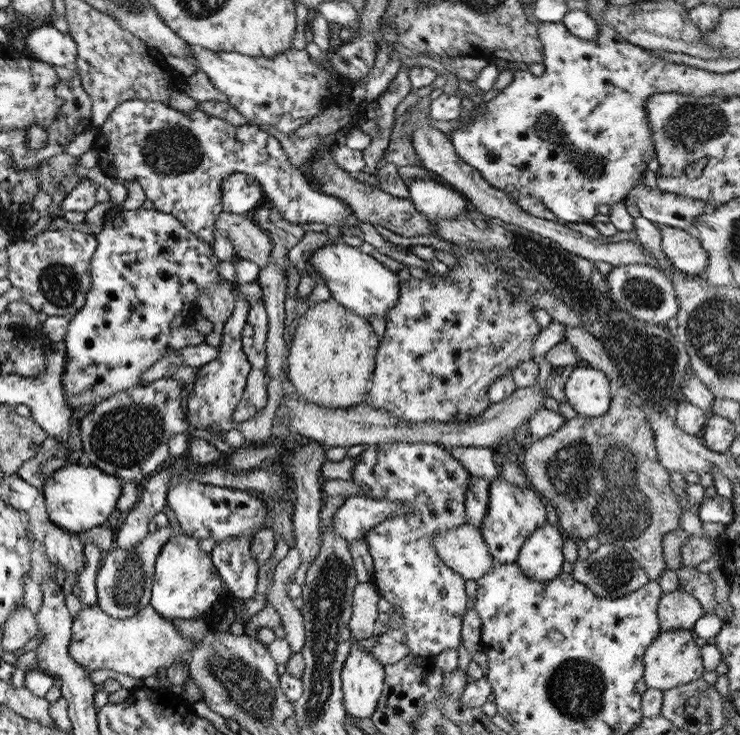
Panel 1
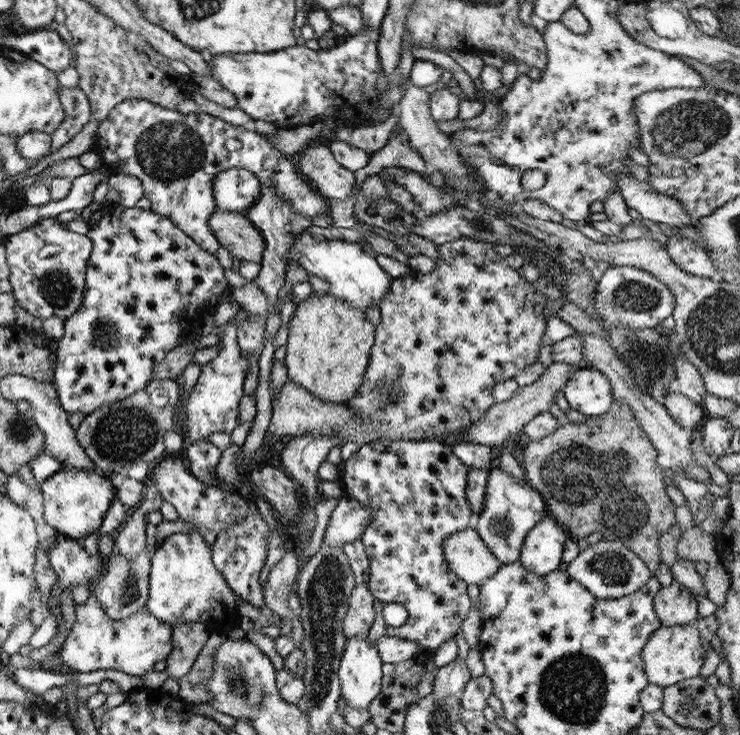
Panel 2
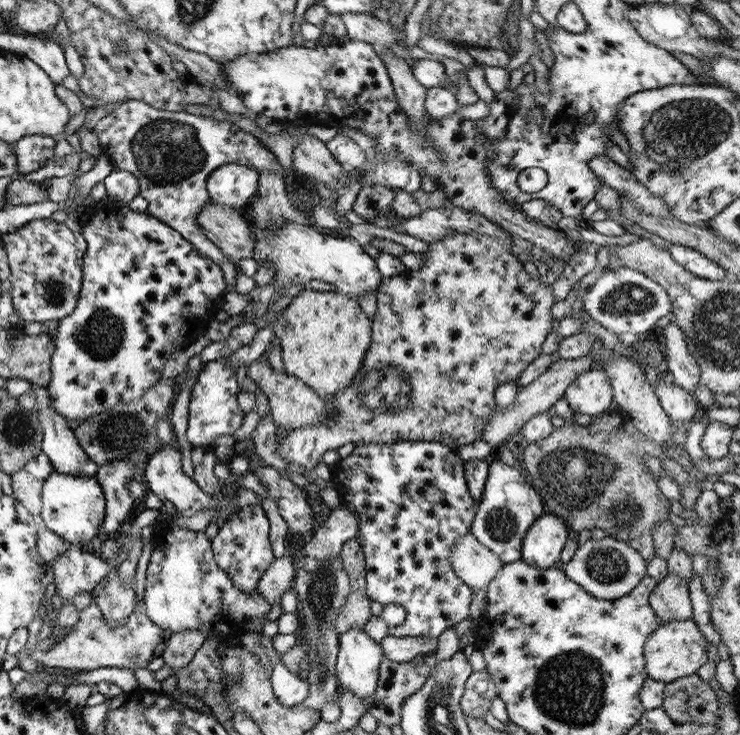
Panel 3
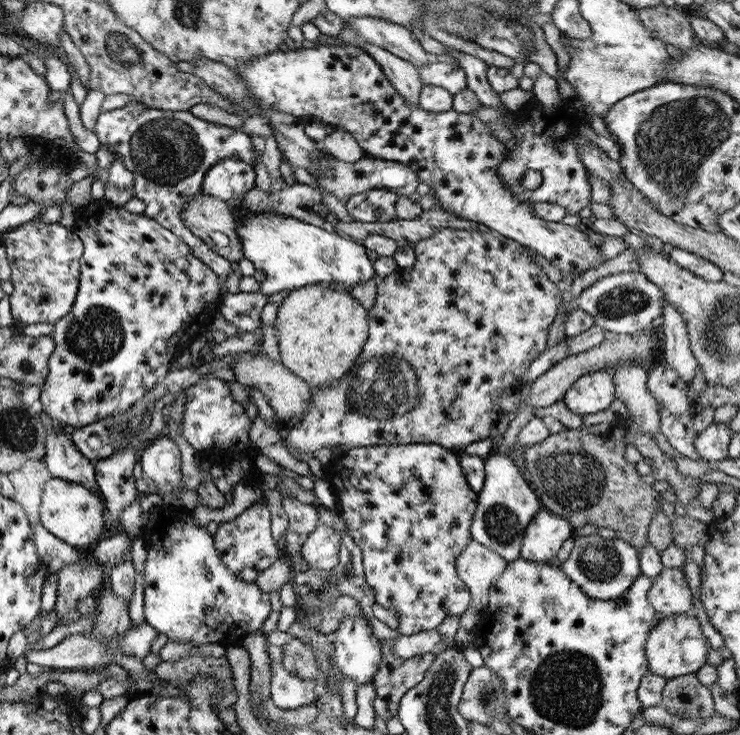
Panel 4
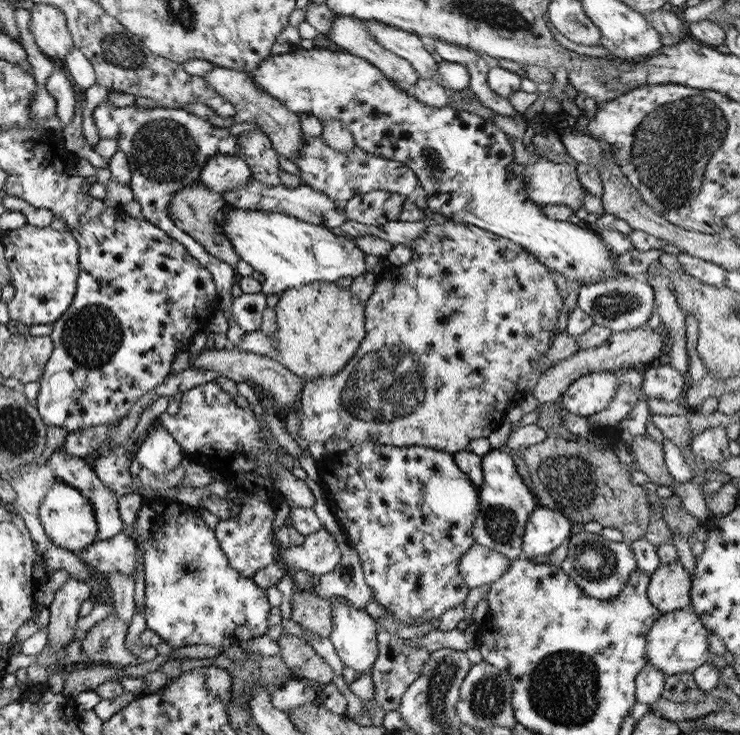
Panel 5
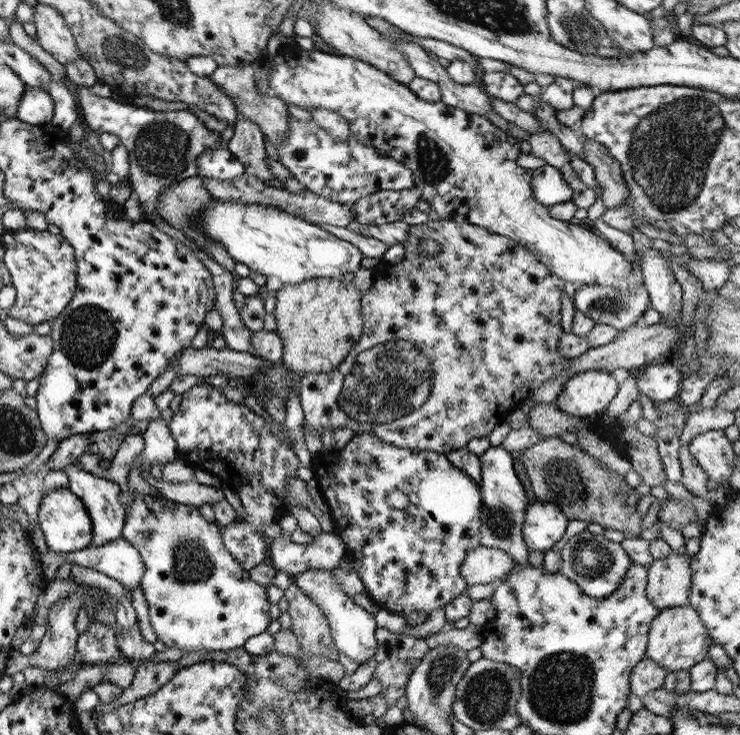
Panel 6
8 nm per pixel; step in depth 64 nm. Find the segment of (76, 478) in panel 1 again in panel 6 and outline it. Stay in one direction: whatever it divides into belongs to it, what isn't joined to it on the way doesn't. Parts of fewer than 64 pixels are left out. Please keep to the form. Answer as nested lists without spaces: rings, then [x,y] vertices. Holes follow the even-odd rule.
[[[58,488],[41,496],[35,523],[43,534],[48,550],[68,553],[88,546],[91,540],[91,521],[81,500],[68,488]]]

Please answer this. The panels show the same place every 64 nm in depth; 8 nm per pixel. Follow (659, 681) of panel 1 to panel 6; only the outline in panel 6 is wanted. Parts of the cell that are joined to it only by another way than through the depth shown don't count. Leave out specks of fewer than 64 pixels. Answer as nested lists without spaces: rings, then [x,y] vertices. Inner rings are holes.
[[[688,604],[660,610],[651,619],[646,638],[646,657],[666,672],[688,670],[708,656],[710,638],[699,615]]]

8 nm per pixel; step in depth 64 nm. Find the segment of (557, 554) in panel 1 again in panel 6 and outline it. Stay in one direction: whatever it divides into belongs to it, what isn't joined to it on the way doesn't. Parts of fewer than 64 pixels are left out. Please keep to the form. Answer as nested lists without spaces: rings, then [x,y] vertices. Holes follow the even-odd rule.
[[[539,500],[528,504],[521,525],[525,548],[528,552],[539,550],[547,554],[547,550],[563,536],[567,522],[568,518],[557,505]]]

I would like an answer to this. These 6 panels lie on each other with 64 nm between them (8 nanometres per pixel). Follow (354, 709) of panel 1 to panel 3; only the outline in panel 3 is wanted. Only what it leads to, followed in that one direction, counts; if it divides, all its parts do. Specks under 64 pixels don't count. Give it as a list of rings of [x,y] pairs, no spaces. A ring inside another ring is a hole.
[[[358,623],[339,633],[335,659],[339,689],[352,692],[361,702],[364,696],[372,696],[383,657],[380,644],[368,637]]]

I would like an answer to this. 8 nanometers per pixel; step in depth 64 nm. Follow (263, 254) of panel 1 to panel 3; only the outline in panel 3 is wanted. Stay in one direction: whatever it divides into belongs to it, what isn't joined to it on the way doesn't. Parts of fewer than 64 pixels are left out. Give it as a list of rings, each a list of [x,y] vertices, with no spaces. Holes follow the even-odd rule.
[[[209,200],[196,214],[196,225],[223,257],[232,262],[253,258],[255,242],[250,234],[249,220],[237,215],[235,209]]]

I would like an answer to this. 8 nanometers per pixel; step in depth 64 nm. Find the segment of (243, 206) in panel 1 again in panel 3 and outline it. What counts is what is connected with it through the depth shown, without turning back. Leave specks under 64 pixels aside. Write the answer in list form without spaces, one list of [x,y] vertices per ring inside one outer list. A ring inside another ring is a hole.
[[[237,163],[222,164],[206,178],[205,188],[211,201],[223,207],[239,208],[256,194],[258,172]]]

